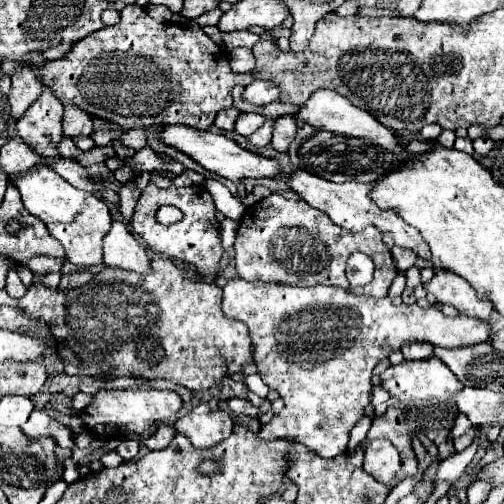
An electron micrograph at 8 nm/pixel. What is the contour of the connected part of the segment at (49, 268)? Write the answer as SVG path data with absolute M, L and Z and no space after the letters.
M36 257L36 259L30 259L26 263L26 267L36 273L36 275L46 275L46 273L52 273L52 271L60 271L64 259L54 259L54 257Z

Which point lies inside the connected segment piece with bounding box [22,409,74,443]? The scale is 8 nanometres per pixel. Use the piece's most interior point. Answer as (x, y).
(39, 424)

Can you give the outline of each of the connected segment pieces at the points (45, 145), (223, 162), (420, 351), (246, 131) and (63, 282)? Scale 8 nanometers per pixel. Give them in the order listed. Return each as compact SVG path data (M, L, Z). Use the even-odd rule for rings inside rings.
M42 91L40 99L36 99L36 103L16 123L16 133L40 157L58 159L60 155L56 149L62 141L62 113L64 107L52 91Z
M168 125L160 131L160 141L164 145L170 145L178 151L182 151L184 155L188 155L190 159L194 159L198 165L202 165L206 171L230 179L234 183L238 183L240 179L260 179L260 177L272 177L276 179L280 175L280 165L274 159L266 159L260 155L254 155L242 147L238 147L232 139L220 135L220 133L210 133L210 131L198 131L192 127L184 127L184 125Z
M406 343L400 351L404 355L404 359L410 359L410 361L418 361L418 359L428 359L432 357L432 345L428 343Z
M240 113L236 123L234 123L234 131L238 135L252 135L256 129L260 129L264 125L264 117L258 115L258 113Z
M76 271L76 273L70 273L70 275L62 275L58 289L68 291L68 289L74 289L74 287L80 287L82 283L90 281L90 277L92 277L90 271Z

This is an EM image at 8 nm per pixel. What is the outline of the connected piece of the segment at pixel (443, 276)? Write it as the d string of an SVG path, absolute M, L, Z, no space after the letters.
M438 269L436 275L428 283L424 283L424 289L426 293L432 293L436 301L456 307L460 315L480 317L482 321L490 323L494 311L492 303L488 299L480 299L472 285L460 275L446 269Z

